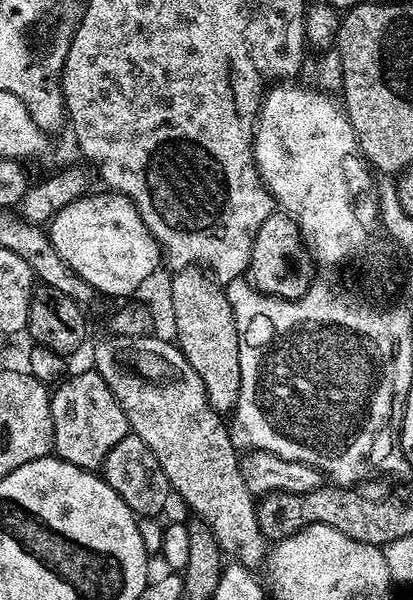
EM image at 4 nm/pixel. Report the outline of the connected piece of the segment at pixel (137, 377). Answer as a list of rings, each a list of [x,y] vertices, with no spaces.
[[[156,333],[111,334],[98,340],[92,351],[94,370],[126,413],[131,434],[150,445],[173,492],[212,530],[221,552],[242,567],[261,566],[266,559],[266,540],[256,516],[258,503],[242,481],[237,444],[220,420],[221,412],[210,405],[202,377],[194,373],[194,365],[184,359],[179,346],[167,338]]]

